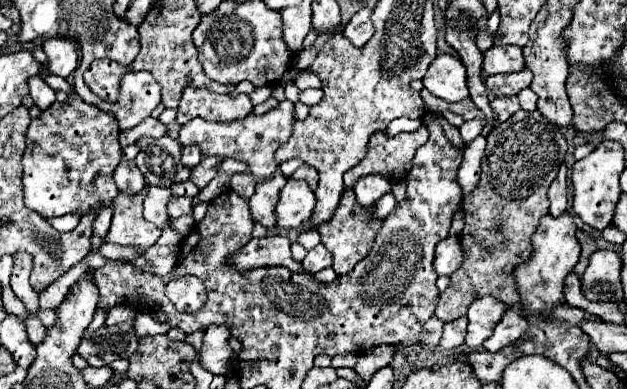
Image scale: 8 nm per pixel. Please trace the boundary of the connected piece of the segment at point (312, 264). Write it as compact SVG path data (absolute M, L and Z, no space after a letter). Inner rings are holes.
M317 245L315 249L311 249L307 253L307 257L303 259L301 265L303 265L303 269L307 273L317 273L317 271L321 271L325 267L331 267L331 263L333 263L333 259L331 259L329 251L323 245Z

